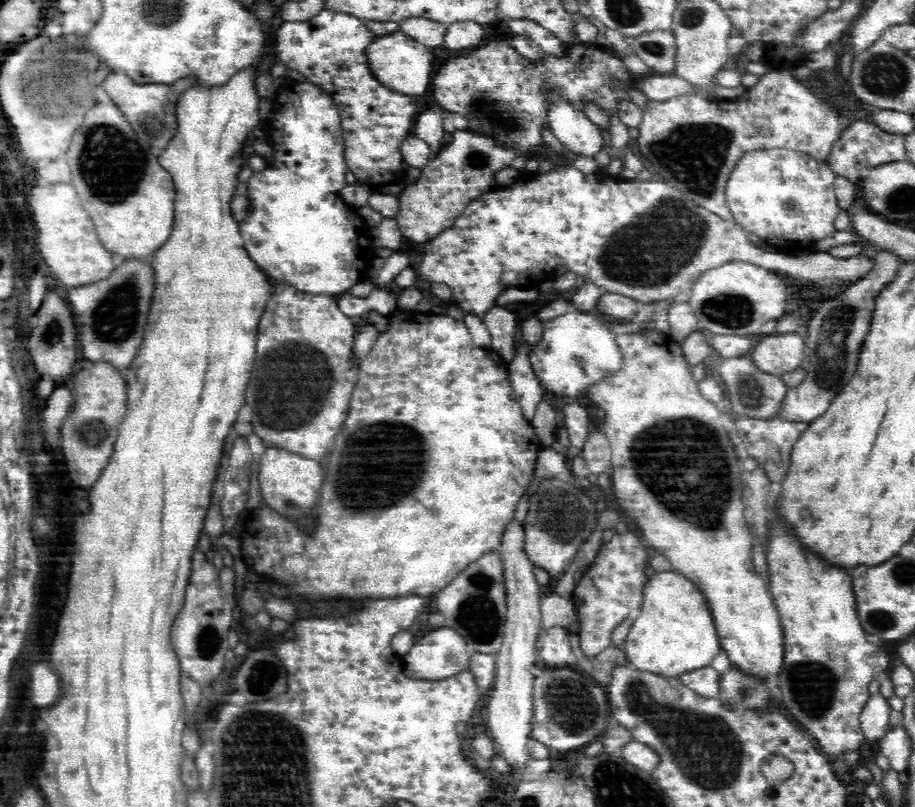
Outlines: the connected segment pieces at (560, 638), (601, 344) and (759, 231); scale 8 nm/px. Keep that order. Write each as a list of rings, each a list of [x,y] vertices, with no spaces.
[[[554,626],[540,637],[537,657],[540,664],[567,666],[574,656],[575,639],[561,626]]]
[[[571,308],[564,316],[544,322],[543,326],[542,344],[528,355],[534,374],[546,392],[575,396],[619,367],[621,356],[613,344],[610,323],[599,322],[596,317]]]
[[[771,148],[748,152],[740,158],[738,166],[734,168],[726,186],[726,202],[731,208],[734,217],[741,226],[749,232],[754,232],[773,247],[780,242],[820,242],[832,236],[836,230],[834,222],[840,214],[834,198],[834,176],[824,161],[814,160],[804,152],[788,149]]]

